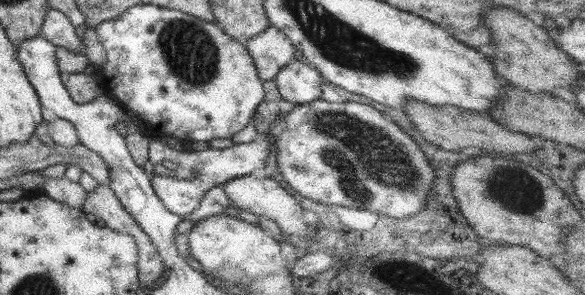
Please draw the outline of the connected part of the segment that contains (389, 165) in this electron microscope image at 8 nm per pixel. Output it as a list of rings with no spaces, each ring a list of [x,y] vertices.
[[[318,99],[295,106],[282,117],[286,127],[275,135],[278,171],[302,197],[318,204],[381,212],[395,218],[395,222],[425,208],[428,192],[434,185],[434,170],[412,138],[375,108],[357,102],[331,103]]]

